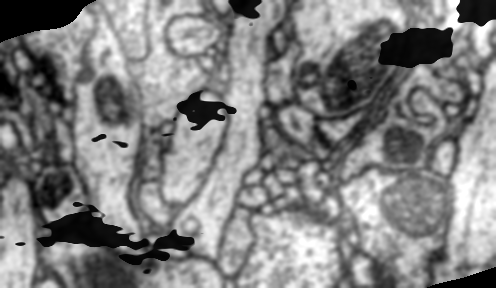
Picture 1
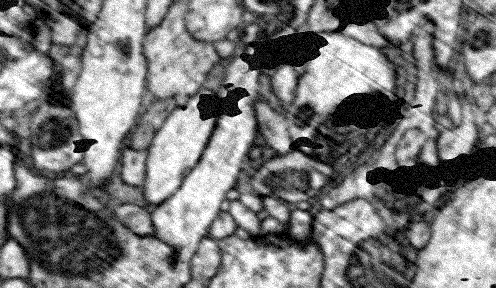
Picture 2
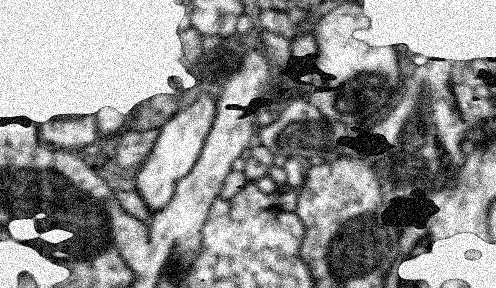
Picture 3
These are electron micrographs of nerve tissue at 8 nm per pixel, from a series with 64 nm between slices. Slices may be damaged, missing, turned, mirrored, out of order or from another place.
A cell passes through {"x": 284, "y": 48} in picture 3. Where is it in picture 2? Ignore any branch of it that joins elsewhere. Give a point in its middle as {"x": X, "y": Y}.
{"x": 274, "y": 128}

